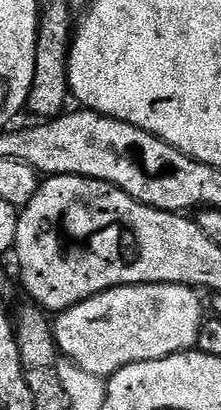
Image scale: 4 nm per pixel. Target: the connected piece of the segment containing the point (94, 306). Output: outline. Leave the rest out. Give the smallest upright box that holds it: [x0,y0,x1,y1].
[53,283,204,377]

